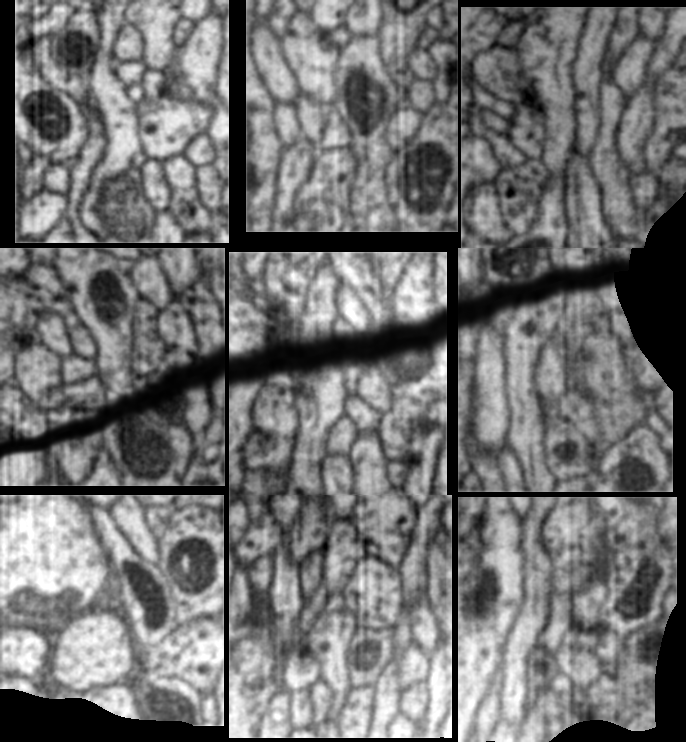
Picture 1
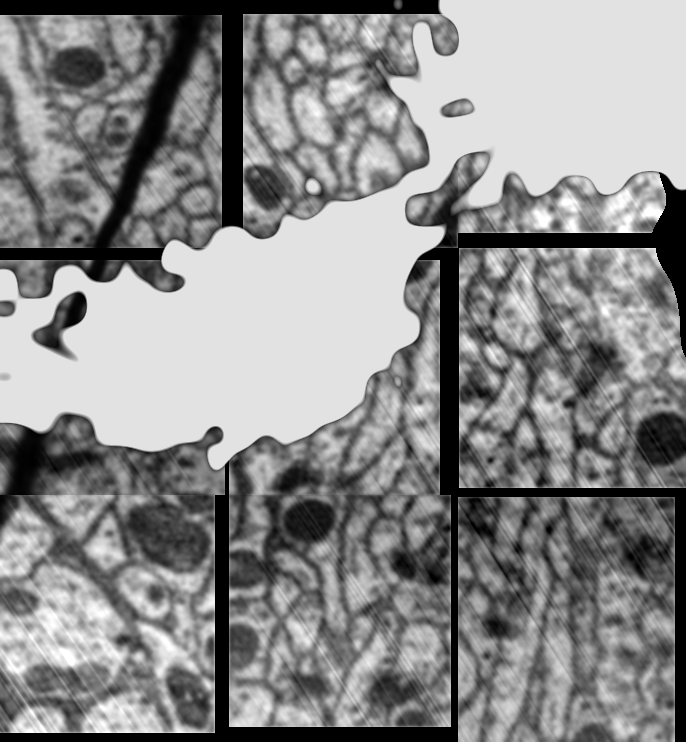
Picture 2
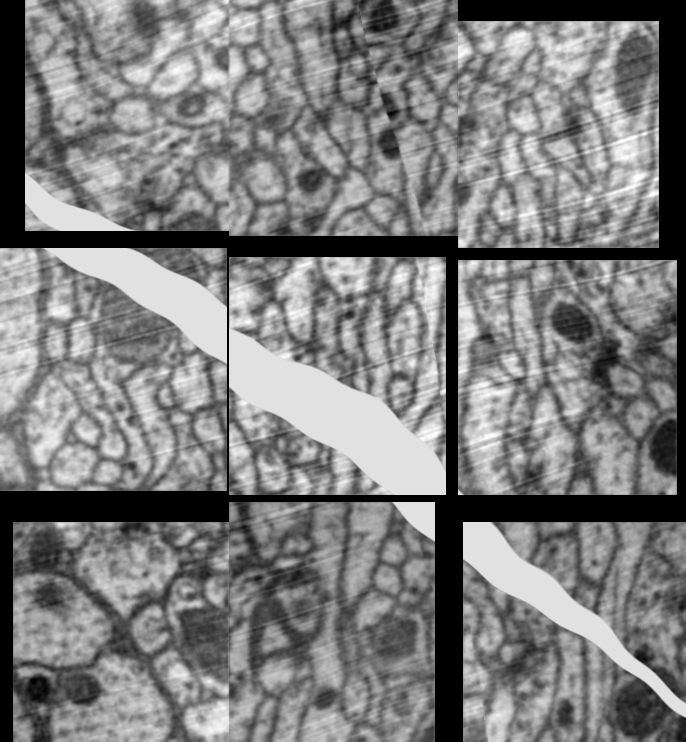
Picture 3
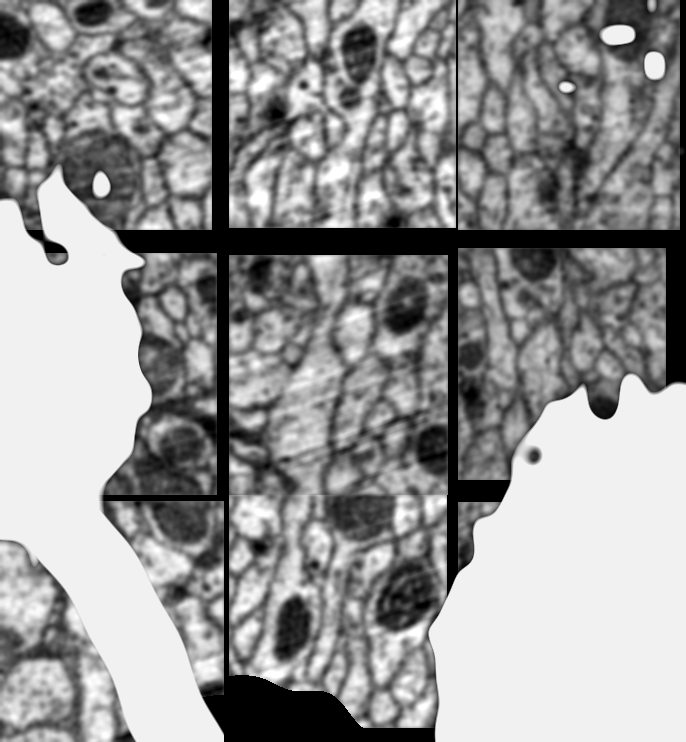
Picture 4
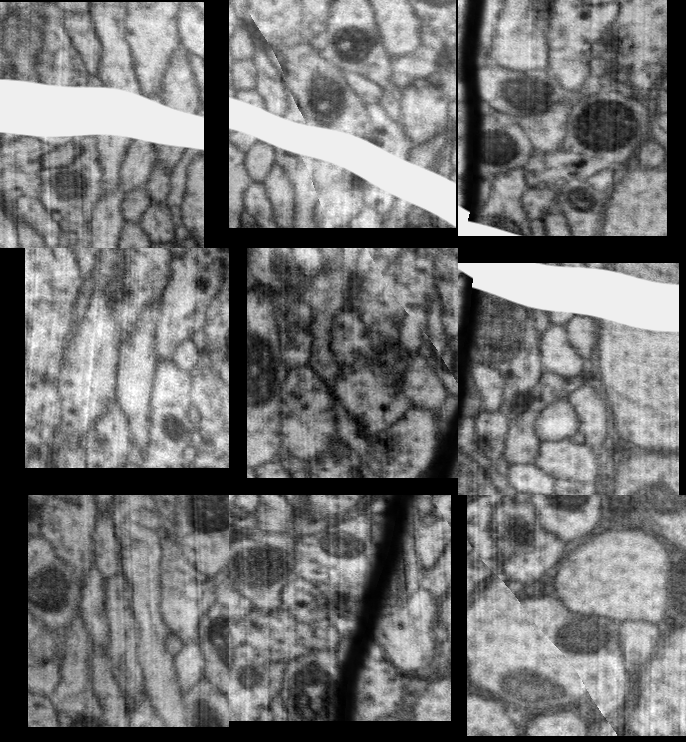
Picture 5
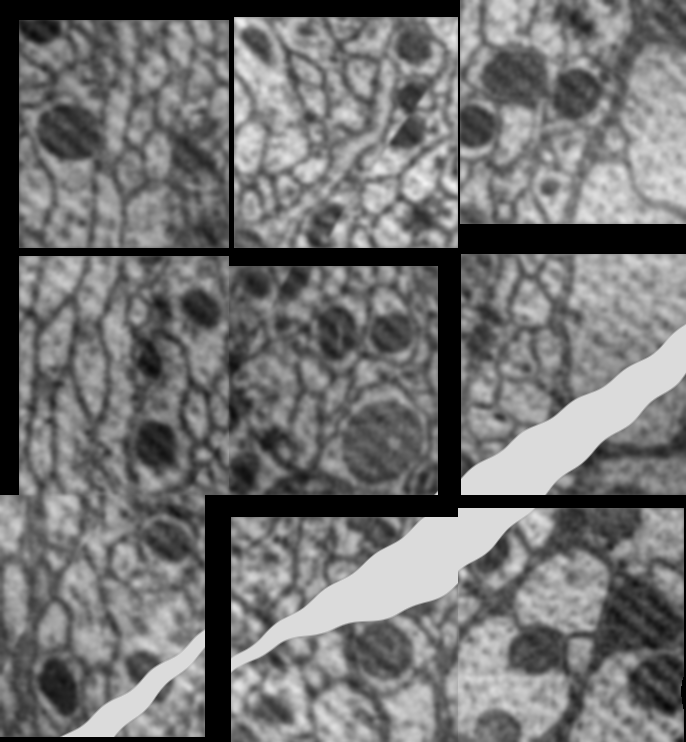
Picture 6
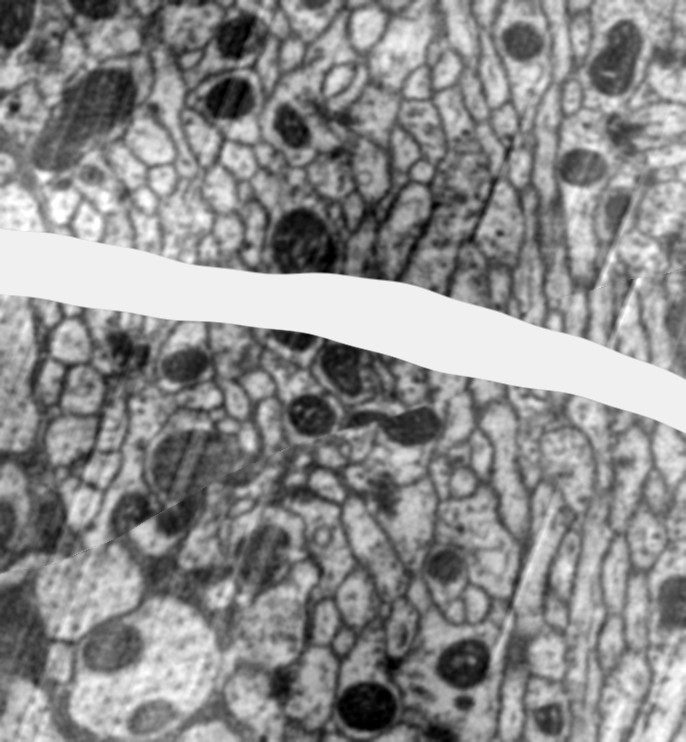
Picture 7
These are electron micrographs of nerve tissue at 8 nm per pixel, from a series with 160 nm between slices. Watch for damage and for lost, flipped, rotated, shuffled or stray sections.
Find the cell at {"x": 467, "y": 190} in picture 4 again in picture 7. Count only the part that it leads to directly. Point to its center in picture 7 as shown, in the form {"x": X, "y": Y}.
{"x": 498, "y": 154}

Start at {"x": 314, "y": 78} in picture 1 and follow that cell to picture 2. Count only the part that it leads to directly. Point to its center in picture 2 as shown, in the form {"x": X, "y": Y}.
{"x": 318, "y": 125}

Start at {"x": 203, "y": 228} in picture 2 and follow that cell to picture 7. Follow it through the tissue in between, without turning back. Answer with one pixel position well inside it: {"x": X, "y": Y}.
{"x": 240, "y": 159}

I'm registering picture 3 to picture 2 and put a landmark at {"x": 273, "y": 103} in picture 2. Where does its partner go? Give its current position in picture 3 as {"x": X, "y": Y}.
{"x": 326, "y": 102}

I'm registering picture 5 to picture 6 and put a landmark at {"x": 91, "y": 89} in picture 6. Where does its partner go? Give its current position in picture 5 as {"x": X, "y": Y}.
{"x": 85, "y": 150}

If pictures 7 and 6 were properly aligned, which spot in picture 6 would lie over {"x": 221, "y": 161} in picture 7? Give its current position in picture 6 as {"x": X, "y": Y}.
{"x": 401, "y": 188}

